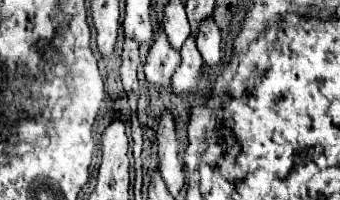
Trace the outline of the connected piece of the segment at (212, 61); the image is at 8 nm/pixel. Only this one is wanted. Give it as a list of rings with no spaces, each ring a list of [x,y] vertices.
[[[214,19],[204,21],[204,27],[200,27],[200,35],[196,37],[196,45],[208,67],[220,65],[220,59],[222,59],[222,55],[218,55],[218,53],[222,53],[220,51],[220,31],[218,31]]]

